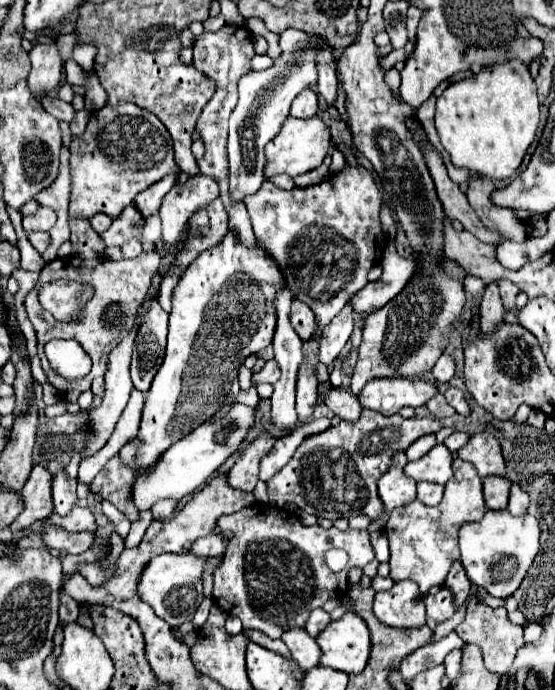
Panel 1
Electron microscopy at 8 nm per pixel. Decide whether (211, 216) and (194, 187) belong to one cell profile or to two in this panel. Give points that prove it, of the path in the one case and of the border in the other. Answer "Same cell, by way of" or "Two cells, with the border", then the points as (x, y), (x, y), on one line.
Two cells, with the border (175, 253), (179, 250), (187, 236), (189, 220), (199, 210), (206, 208), (220, 197)

